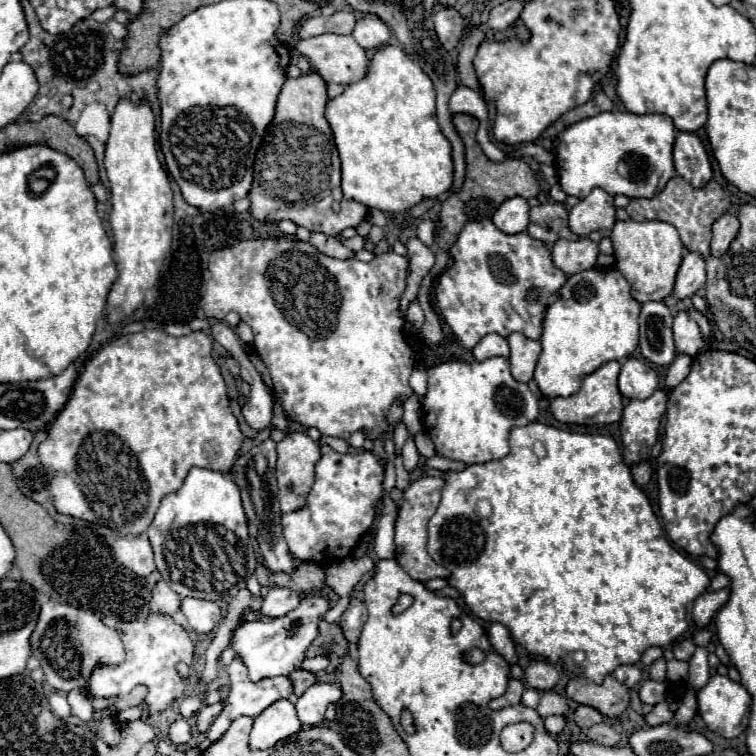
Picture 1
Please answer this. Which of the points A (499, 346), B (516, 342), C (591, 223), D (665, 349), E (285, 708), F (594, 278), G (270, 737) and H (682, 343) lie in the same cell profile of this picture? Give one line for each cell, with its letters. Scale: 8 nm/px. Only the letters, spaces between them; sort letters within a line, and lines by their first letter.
A
B
C
D
E G
F
H

